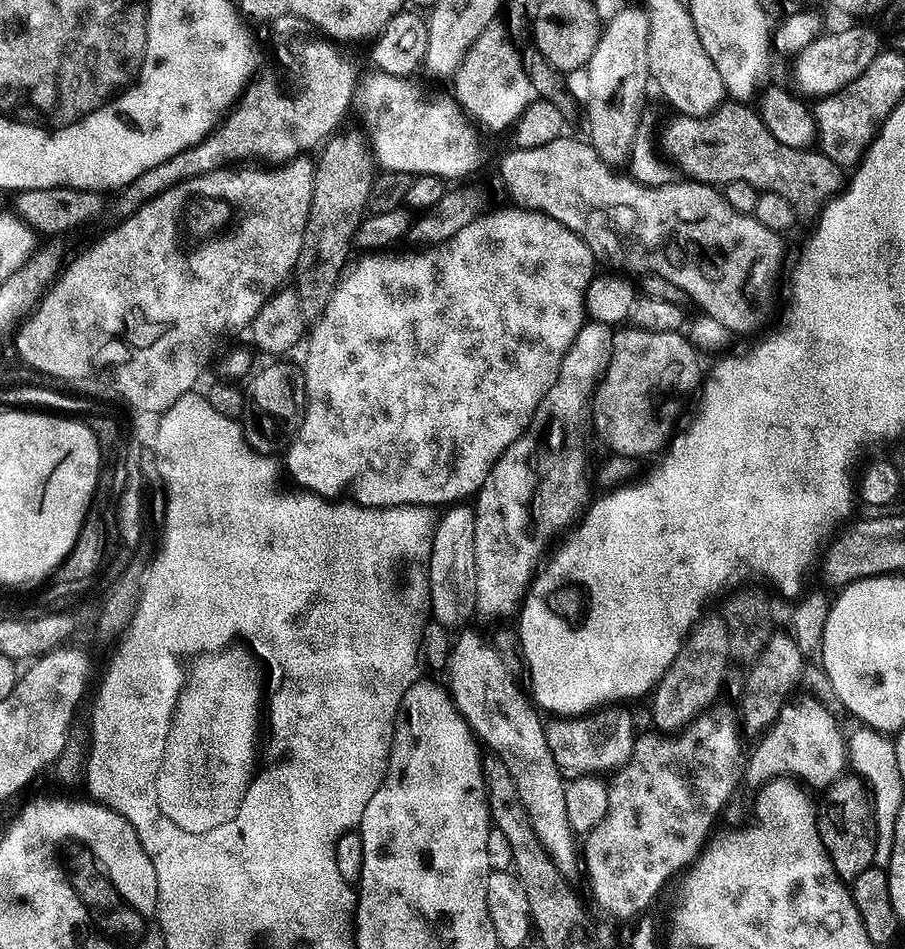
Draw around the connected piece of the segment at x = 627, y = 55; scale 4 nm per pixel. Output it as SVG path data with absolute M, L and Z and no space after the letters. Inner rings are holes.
M628 6L620 9L601 29L600 38L594 53L586 63L576 71L567 73L565 77L569 97L578 100L586 109L590 124L589 141L592 148L606 163L620 166L629 159L632 144L636 138L637 130L643 121L644 104L648 84L650 88L651 72L649 70L649 18L643 7Z

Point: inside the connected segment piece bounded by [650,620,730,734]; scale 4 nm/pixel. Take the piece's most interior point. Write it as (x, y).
(695, 681)

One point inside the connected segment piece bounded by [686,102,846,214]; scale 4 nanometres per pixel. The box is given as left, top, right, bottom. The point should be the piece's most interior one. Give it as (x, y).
(737, 146)

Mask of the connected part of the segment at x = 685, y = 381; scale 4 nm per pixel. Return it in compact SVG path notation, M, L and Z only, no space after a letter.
M639 326L628 327L621 327L613 335L610 366L592 395L590 420L595 435L597 432L615 455L645 458L651 452L659 453L667 445L677 427L680 399L701 387L702 356L689 337L679 331L657 332Z

